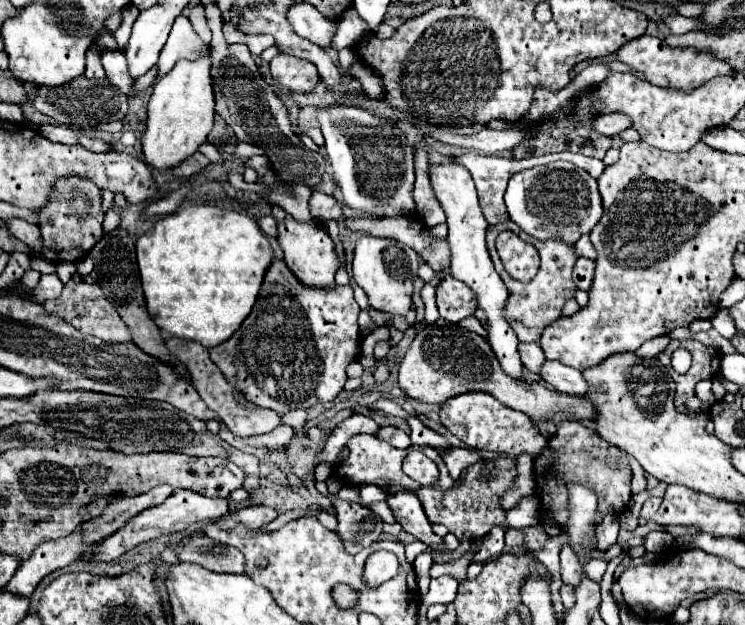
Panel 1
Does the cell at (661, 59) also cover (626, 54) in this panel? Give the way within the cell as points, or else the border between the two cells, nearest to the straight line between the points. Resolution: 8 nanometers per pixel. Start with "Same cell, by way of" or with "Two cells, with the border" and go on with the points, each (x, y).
Same cell, by way of (644, 55)

